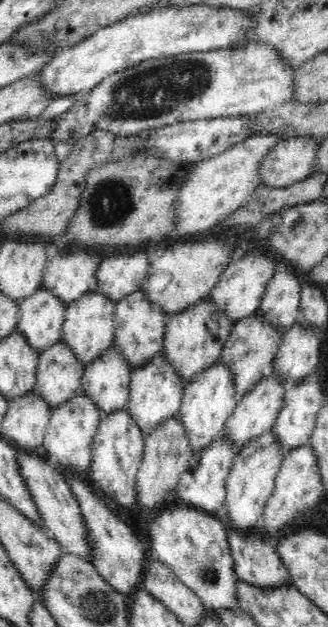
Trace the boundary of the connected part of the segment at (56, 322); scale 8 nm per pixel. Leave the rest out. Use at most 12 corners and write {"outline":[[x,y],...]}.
{"outline":[[39,287],[18,330],[41,354],[62,339],[66,304]]}

